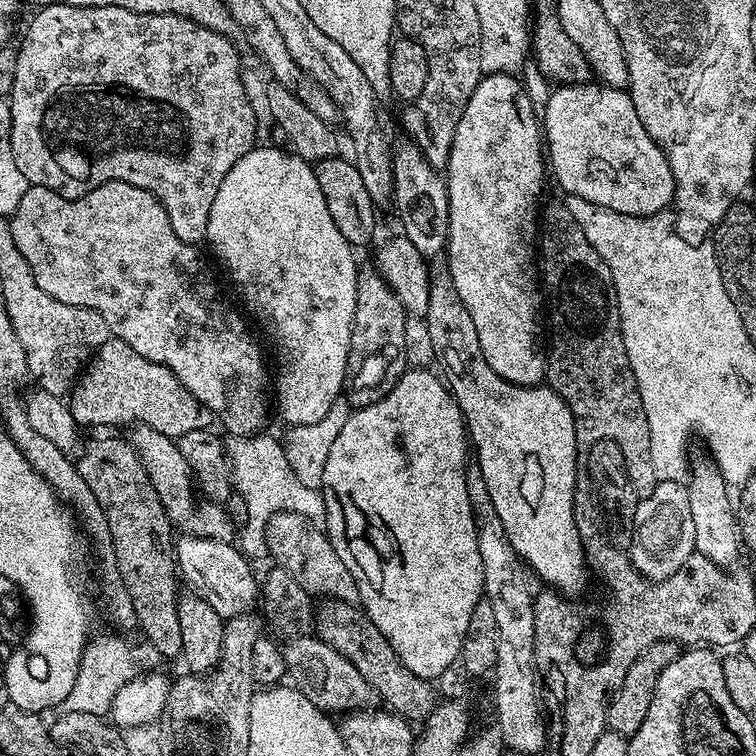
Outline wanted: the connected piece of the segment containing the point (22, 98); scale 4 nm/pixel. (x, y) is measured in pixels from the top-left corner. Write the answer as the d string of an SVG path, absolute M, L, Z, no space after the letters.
M52 3L35 14L37 16L29 22L24 32L24 41L16 48L14 90L10 97L12 126L6 133L14 162L18 162L18 170L26 174L29 185L46 186L46 190L54 190L54 194L62 194L71 200L77 200L106 182L130 182L130 186L138 186L162 202L170 218L170 226L174 226L174 234L178 234L182 242L199 245L206 237L210 206L214 206L218 186L222 186L234 162L238 162L238 158L242 158L257 143L254 110L250 110L250 98L246 98L246 90L242 86L242 65L235 46L231 44L233 41L181 16L142 14L122 6L79 8Z

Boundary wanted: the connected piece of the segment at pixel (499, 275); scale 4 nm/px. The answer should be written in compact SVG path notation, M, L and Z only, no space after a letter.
M496 73L485 75L478 82L474 94L466 102L466 110L458 122L458 130L454 130L454 142L450 146L450 158L446 169L448 185L448 209L450 210L450 226L448 227L448 272L454 278L454 286L462 302L466 302L466 310L470 310L470 318L474 318L474 327L478 330L478 346L482 346L482 354L486 354L486 362L490 362L490 370L511 384L521 384L523 388L539 385L546 376L546 356L540 352L540 312L542 316L542 288L538 283L538 208L540 191L544 188L544 172L546 176L546 148L542 143L542 124L538 113L532 108L528 97L528 89L520 84L515 75Z

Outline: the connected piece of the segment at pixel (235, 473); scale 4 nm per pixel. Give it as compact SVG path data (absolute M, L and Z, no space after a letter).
M229 435L226 440L228 464L232 467L232 487L235 495L240 496L242 502L246 502L248 520L239 533L238 547L248 558L268 555L264 531L274 514L293 512L306 516L317 526L326 525L323 495L317 489L303 485L295 477L294 470L290 470L290 462L286 462L283 443L272 436L264 435Z

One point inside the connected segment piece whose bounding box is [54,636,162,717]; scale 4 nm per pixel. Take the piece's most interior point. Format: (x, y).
(106, 664)

